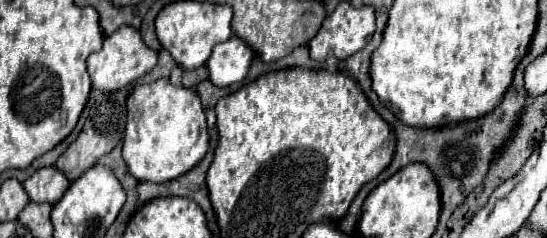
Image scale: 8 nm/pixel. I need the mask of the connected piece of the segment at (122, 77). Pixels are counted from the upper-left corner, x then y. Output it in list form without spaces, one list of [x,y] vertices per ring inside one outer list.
[[[121,26],[111,36],[105,38],[103,48],[99,52],[95,52],[87,58],[87,72],[91,76],[91,84],[95,90],[113,92],[113,90],[125,88],[127,84],[133,84],[141,76],[149,74],[155,64],[157,64],[157,52],[143,44],[141,34],[131,26]]]

